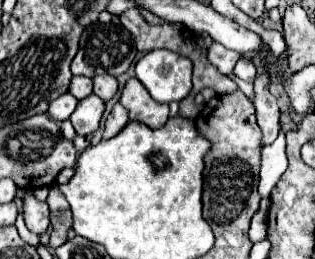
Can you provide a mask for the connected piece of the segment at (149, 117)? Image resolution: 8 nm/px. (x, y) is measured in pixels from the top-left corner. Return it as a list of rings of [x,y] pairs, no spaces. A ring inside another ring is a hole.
[[[129,78],[121,90],[121,104],[129,110],[131,120],[139,120],[149,128],[161,128],[169,118],[169,106],[155,102],[137,78]]]

